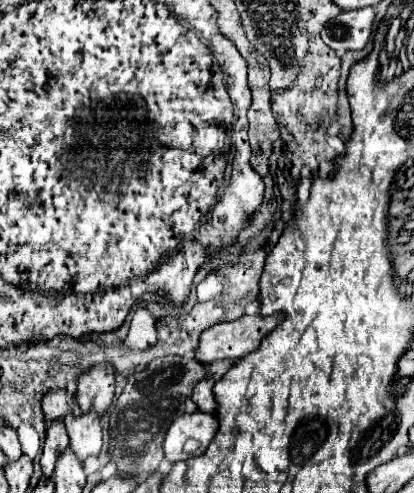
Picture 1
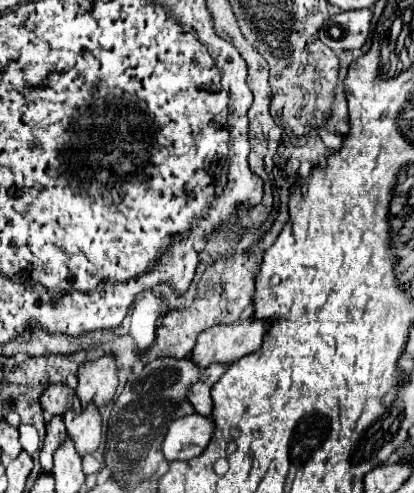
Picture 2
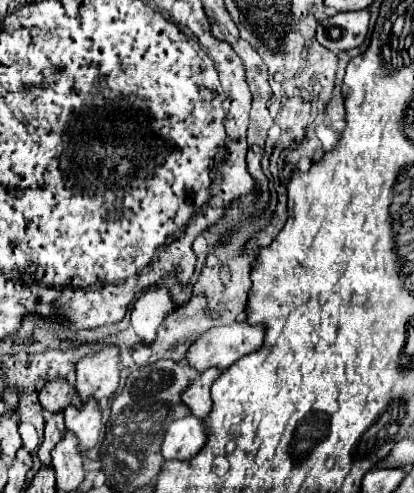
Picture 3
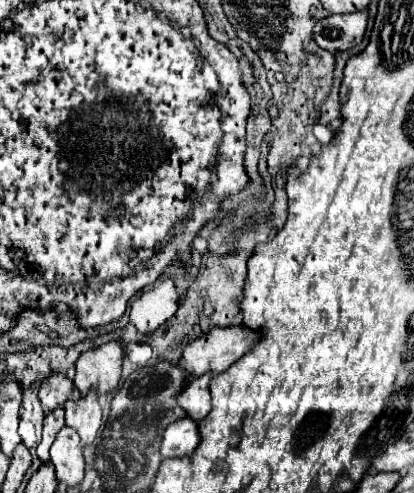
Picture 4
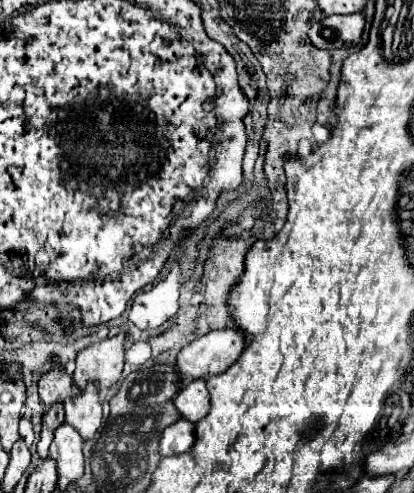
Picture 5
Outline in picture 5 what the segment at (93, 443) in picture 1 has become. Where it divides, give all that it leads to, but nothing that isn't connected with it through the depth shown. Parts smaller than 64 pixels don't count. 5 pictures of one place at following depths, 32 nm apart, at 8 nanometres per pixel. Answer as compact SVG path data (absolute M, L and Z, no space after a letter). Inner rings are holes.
M88 384L88 388L70 400L64 400L66 408L66 422L72 424L84 442L92 440L102 426L102 406L98 400L98 390L94 384Z

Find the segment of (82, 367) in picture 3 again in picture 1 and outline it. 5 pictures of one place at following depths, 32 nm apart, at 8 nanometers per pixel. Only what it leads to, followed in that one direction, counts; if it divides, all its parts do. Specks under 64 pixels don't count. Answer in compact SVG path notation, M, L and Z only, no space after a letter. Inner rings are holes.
M106 364L94 366L78 378L76 400L82 412L96 412L104 416L114 398L114 370Z

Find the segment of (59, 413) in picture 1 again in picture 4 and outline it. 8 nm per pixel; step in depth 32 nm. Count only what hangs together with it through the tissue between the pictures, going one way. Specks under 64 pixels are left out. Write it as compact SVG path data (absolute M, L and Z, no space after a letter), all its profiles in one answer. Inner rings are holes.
M52 374L40 386L40 402L46 412L52 412L52 408L64 406L64 402L74 400L76 396L78 396L76 386L64 374Z

